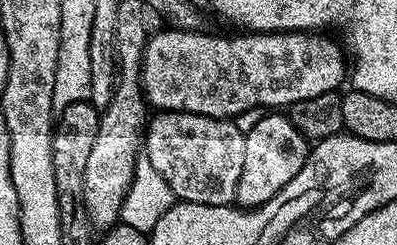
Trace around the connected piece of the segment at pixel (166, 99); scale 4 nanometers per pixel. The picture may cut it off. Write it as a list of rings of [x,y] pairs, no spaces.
[[[166,29],[170,31],[158,31],[146,40],[146,49],[142,57],[142,91],[145,101],[155,112],[159,111],[183,111],[184,113],[196,113],[213,119],[237,120],[237,115],[245,111],[254,111],[257,107],[262,109],[289,109],[296,103],[303,103],[312,97],[320,97],[329,91],[338,91],[341,83],[348,79],[348,59],[343,48],[337,42],[333,43],[322,33],[307,33],[304,31],[274,31],[271,33],[238,33],[235,39],[229,39],[226,35],[205,35],[202,29]]]

